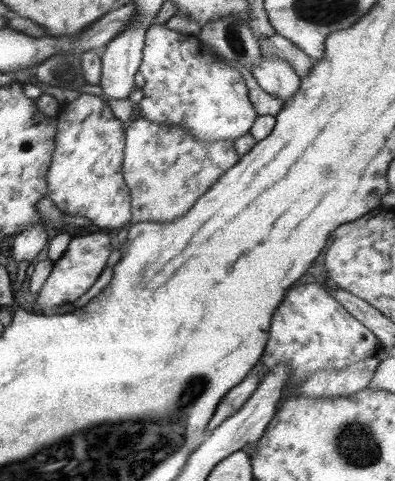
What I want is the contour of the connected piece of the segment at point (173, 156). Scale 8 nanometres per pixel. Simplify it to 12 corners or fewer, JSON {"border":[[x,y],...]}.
{"border":[[147,119],[124,128],[131,222],[186,214],[239,161]]}

